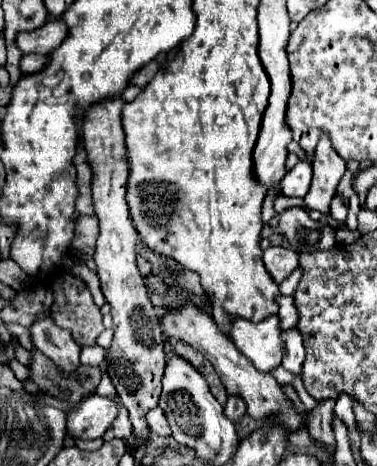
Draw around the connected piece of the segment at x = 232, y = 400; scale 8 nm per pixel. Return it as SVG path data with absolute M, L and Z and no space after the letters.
M230 395L228 401L226 401L226 405L224 405L224 411L226 411L228 419L240 421L240 417L246 411L246 403L242 403L242 397L240 395Z

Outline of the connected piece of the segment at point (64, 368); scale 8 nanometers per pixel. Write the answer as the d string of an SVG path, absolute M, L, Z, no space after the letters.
M44 319L42 323L34 323L30 327L30 333L32 343L42 349L42 353L50 357L64 375L70 375L78 369L82 347L74 343L70 331L56 327L52 319Z

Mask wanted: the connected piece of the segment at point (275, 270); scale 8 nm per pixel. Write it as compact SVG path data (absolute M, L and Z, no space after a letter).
M268 247L262 259L276 283L282 283L298 267L298 253L286 247Z

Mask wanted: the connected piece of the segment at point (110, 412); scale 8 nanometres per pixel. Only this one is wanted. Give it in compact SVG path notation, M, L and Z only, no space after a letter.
M94 393L78 409L68 413L68 435L80 439L102 437L118 417L118 409L120 403L116 399Z

